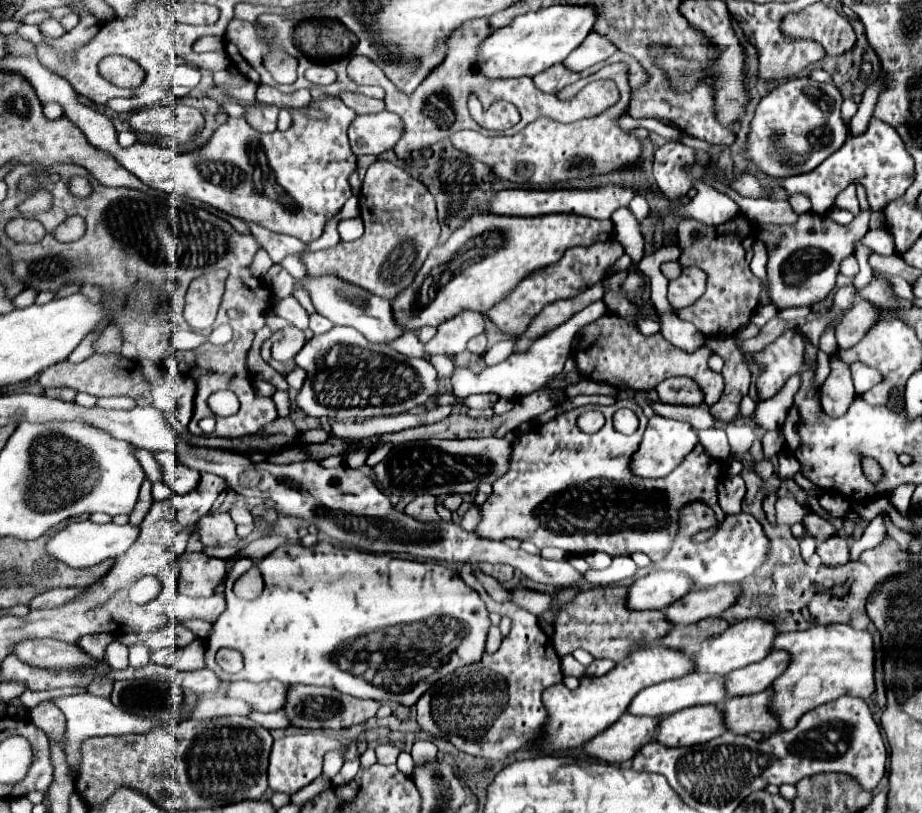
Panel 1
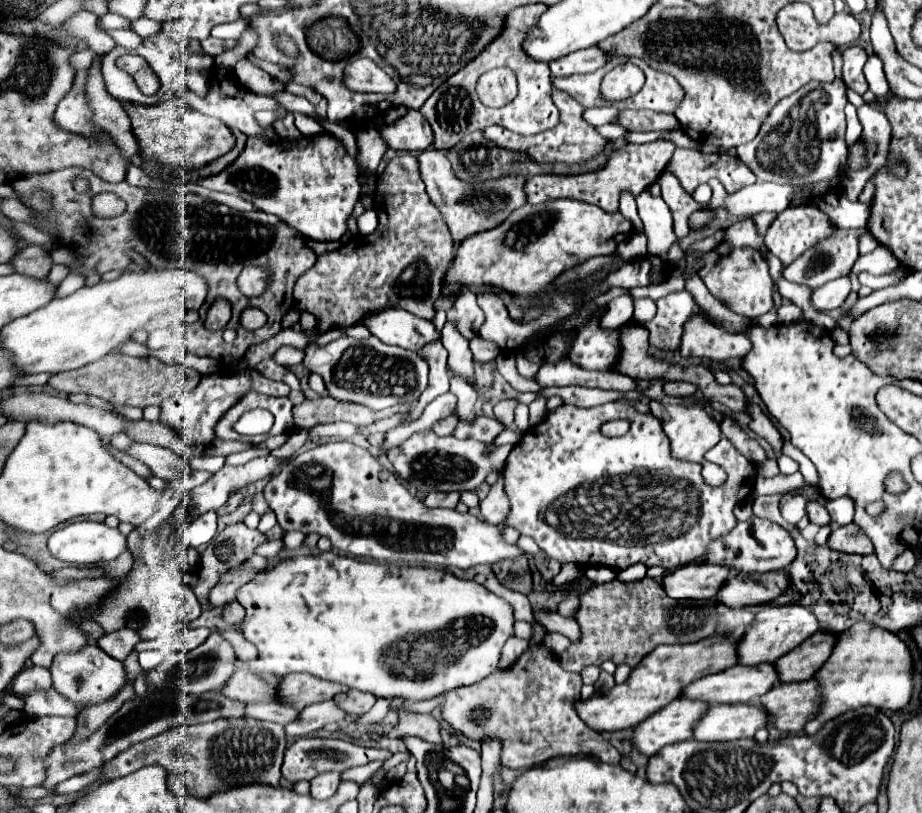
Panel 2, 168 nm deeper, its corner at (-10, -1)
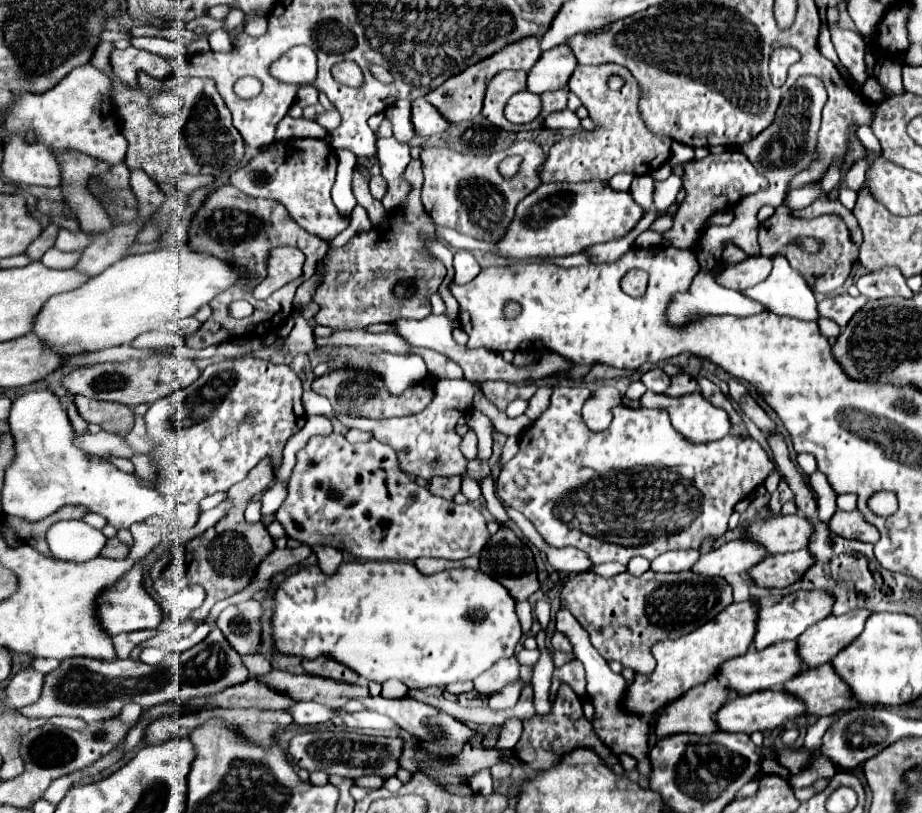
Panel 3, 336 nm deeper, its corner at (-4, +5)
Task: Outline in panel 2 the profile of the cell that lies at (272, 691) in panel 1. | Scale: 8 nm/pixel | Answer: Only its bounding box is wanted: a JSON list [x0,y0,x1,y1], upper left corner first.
[278,672,348,708]

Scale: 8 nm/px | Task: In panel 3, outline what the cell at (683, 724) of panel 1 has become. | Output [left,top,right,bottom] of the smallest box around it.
[716,690,804,734]

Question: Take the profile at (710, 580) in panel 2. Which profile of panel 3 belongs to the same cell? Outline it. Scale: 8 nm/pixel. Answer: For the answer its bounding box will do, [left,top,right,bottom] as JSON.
[692,540,766,578]

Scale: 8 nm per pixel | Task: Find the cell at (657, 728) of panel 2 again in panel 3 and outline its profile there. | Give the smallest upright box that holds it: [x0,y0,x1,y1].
[654,678,732,738]

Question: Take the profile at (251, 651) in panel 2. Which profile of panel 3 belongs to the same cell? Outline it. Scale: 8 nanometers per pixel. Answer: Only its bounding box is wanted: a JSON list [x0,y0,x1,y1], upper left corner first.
[242,654,272,676]

